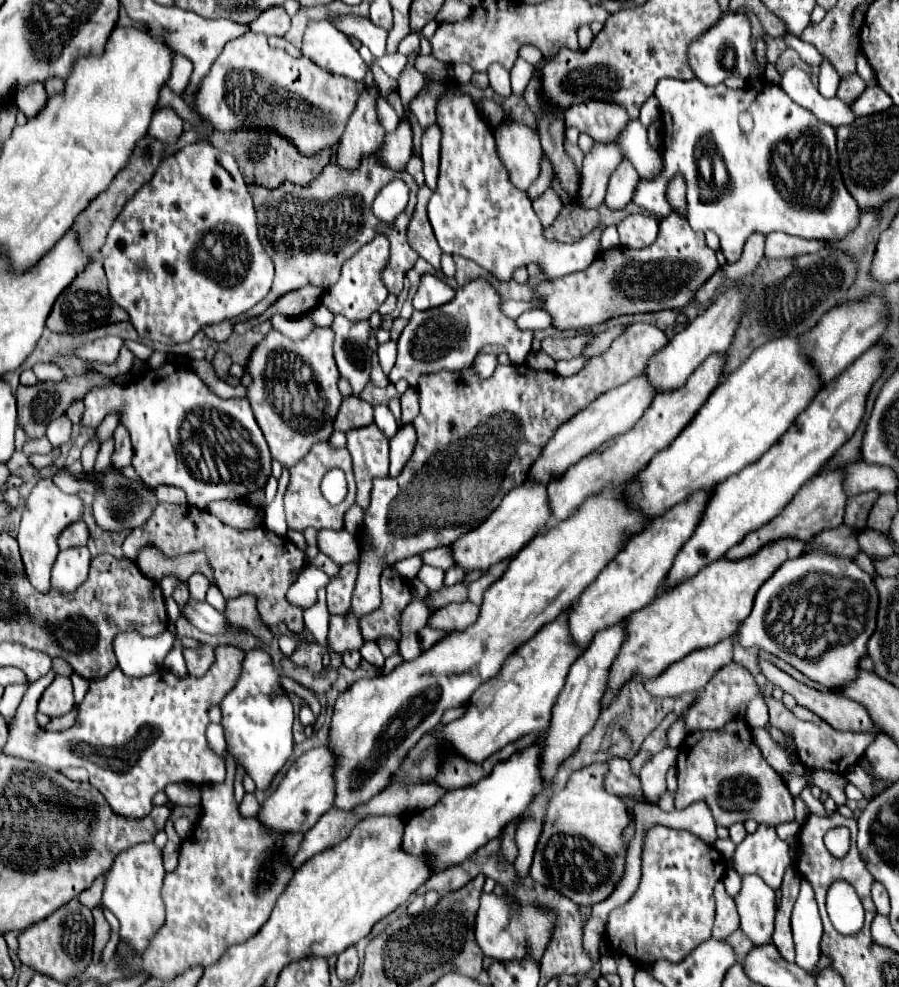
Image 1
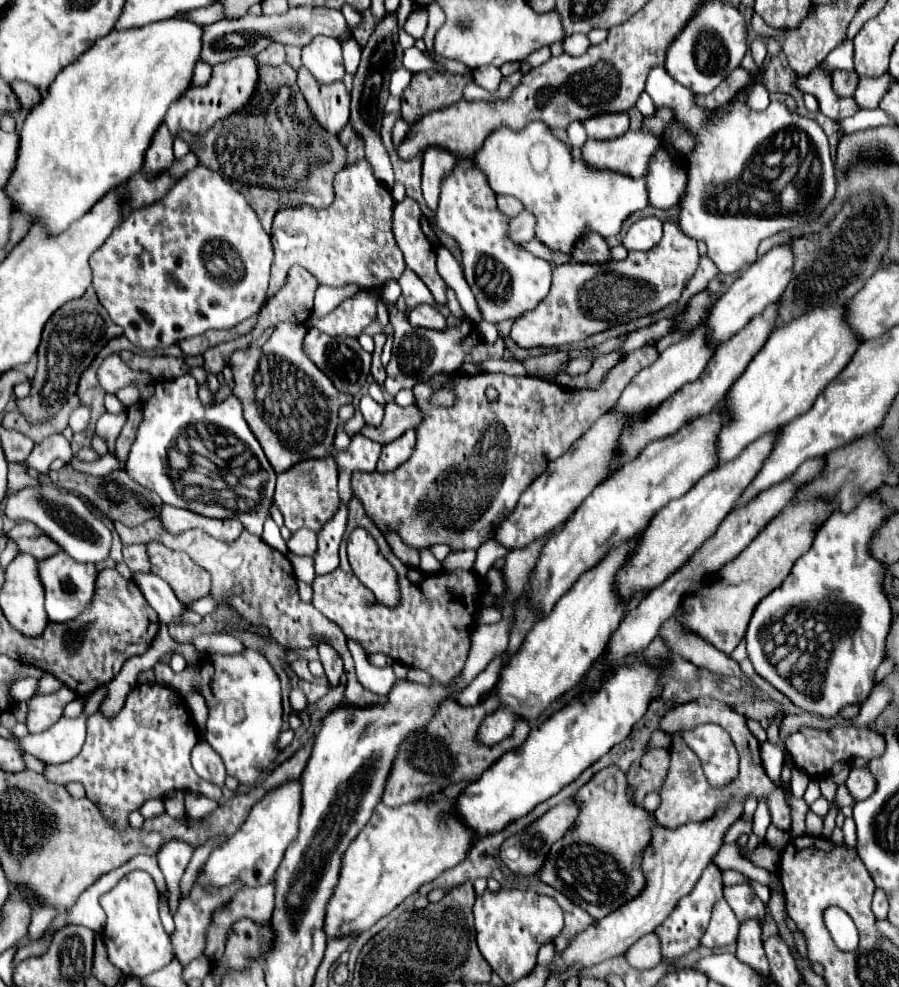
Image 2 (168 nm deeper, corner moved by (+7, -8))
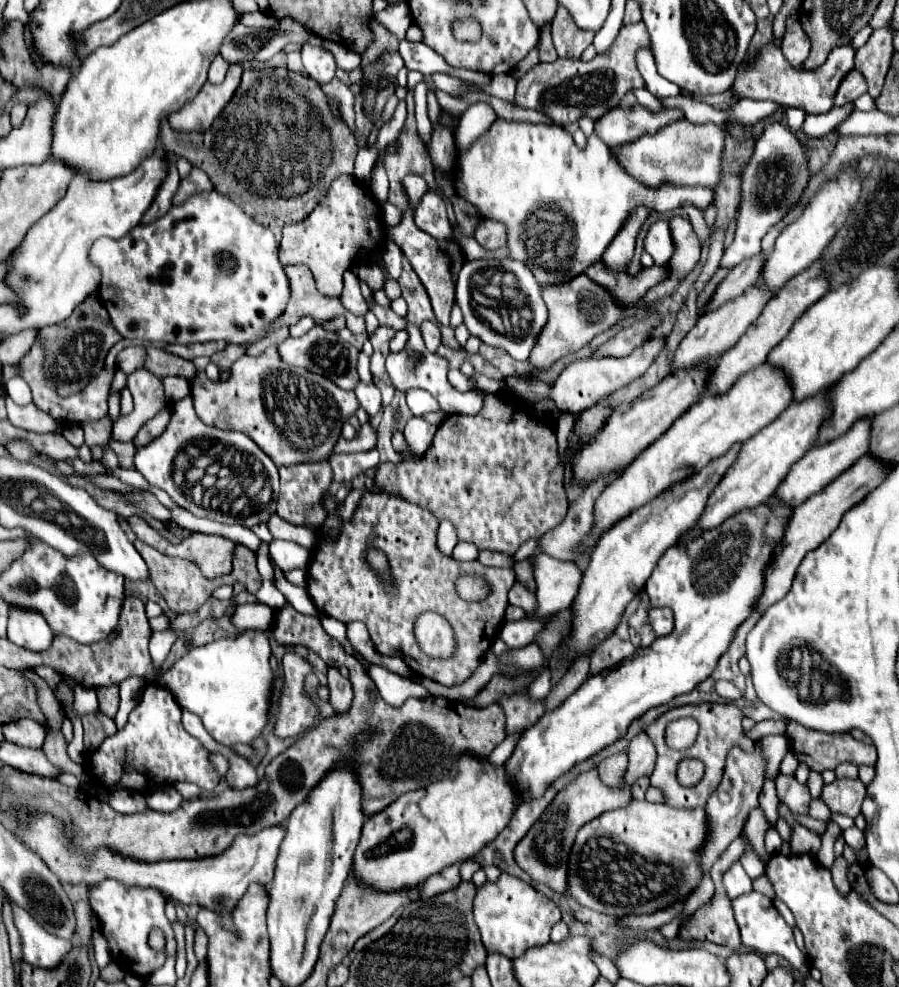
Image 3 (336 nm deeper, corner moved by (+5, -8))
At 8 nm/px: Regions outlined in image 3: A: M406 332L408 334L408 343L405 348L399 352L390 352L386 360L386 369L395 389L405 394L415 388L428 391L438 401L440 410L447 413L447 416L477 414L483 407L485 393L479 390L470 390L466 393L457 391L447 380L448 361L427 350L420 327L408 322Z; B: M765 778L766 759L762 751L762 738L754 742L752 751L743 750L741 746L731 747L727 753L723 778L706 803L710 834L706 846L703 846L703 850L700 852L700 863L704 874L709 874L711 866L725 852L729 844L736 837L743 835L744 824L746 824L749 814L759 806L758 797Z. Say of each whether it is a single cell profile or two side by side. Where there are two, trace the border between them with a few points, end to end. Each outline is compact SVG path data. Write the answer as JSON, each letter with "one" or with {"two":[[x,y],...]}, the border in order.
{"A":"one","B":"one"}

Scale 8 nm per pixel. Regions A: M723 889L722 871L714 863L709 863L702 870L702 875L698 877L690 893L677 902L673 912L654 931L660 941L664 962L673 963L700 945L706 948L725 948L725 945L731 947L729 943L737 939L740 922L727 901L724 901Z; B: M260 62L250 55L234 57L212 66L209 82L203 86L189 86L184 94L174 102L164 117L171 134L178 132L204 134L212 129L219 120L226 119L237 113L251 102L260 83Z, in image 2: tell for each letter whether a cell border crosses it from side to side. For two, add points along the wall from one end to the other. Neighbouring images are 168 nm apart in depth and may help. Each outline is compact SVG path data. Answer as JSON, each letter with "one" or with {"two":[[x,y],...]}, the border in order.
{"A":{"two":[[723,898],[720,898],[711,907],[710,919],[700,938],[701,944]]},"B":"one"}

